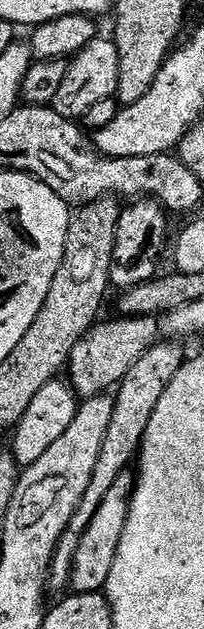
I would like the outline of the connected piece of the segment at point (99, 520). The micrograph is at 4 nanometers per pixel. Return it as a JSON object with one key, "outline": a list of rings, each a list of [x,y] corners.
{"outline":[[[127,471],[112,483],[112,488],[104,495],[96,515],[92,515],[92,523],[80,535],[80,547],[76,547],[76,559],[72,559],[72,575],[69,588],[76,593],[101,593],[108,583],[108,575],[112,575],[112,563],[116,563],[116,551],[120,547],[120,535],[124,535],[124,523],[128,523],[128,511],[134,494],[136,477]]]}

